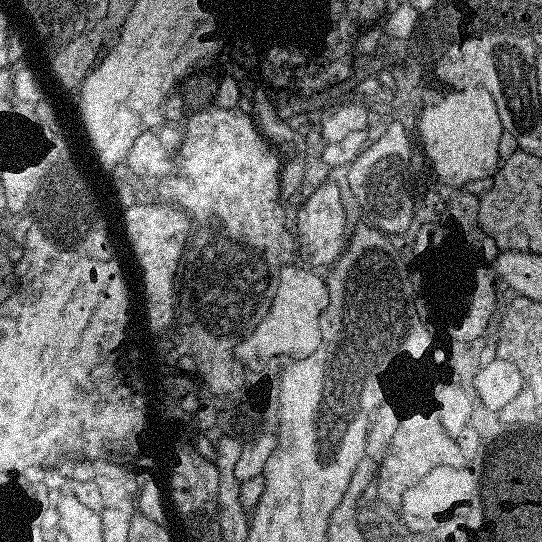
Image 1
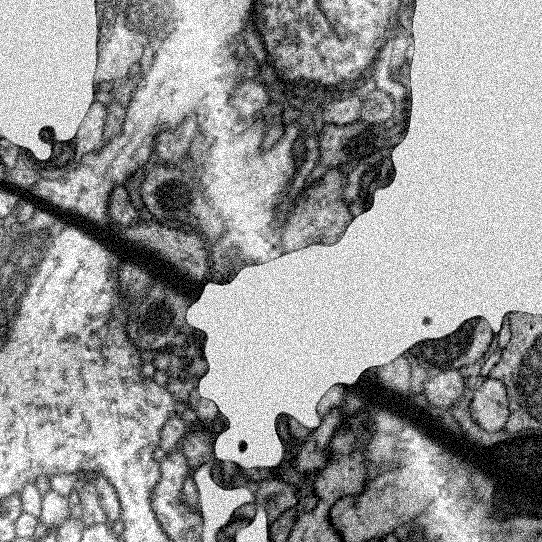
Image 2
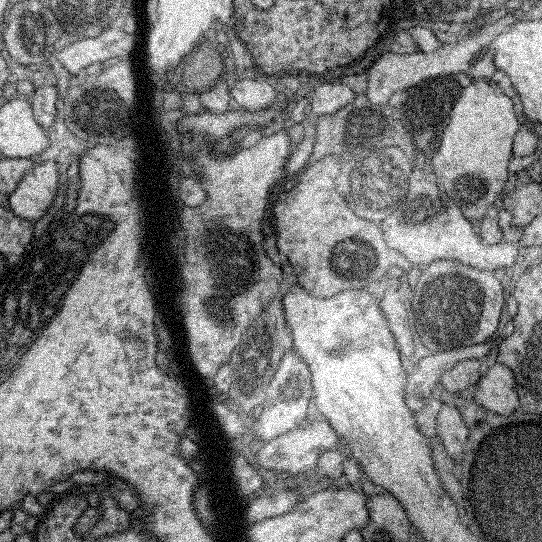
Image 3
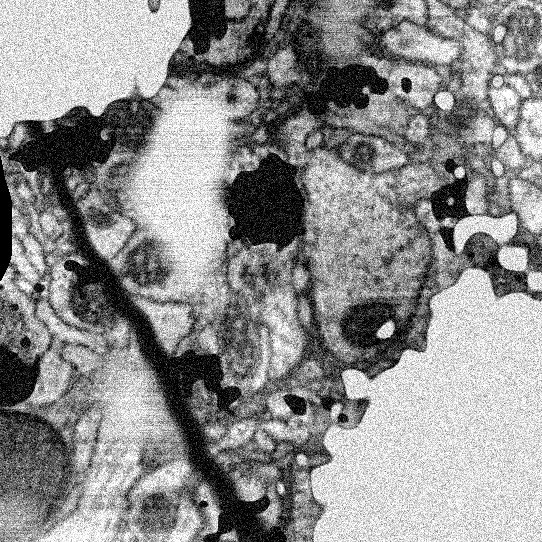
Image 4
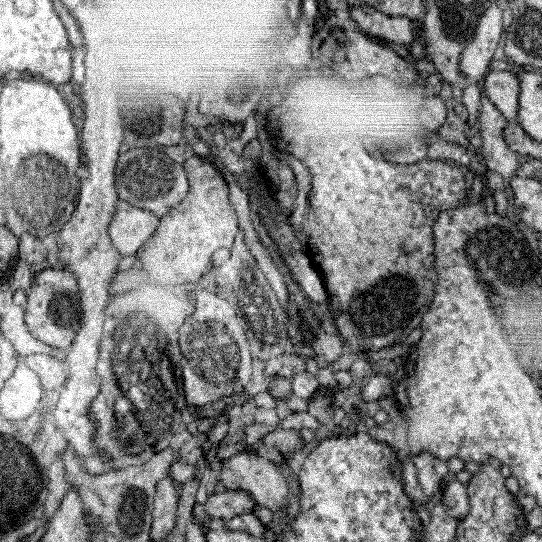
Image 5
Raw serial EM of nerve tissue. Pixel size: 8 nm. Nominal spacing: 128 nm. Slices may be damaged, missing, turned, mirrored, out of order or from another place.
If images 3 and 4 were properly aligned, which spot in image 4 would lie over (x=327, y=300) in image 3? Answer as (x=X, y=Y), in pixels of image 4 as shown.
(x=169, y=305)

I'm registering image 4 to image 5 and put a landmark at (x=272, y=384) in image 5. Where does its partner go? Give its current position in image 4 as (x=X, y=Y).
(x=247, y=397)

